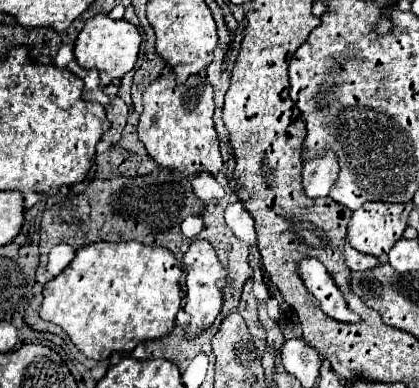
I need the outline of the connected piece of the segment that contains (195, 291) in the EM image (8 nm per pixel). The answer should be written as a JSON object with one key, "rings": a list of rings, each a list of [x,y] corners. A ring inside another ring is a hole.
{"rings":[[[191,241],[189,249],[183,253],[183,267],[187,271],[187,299],[185,299],[185,313],[189,313],[189,323],[185,325],[185,337],[187,339],[195,339],[197,335],[201,335],[203,331],[207,331],[215,317],[221,311],[221,289],[217,287],[219,279],[227,279],[227,271],[223,269],[223,265],[217,259],[215,249],[207,243],[207,241]]]}

